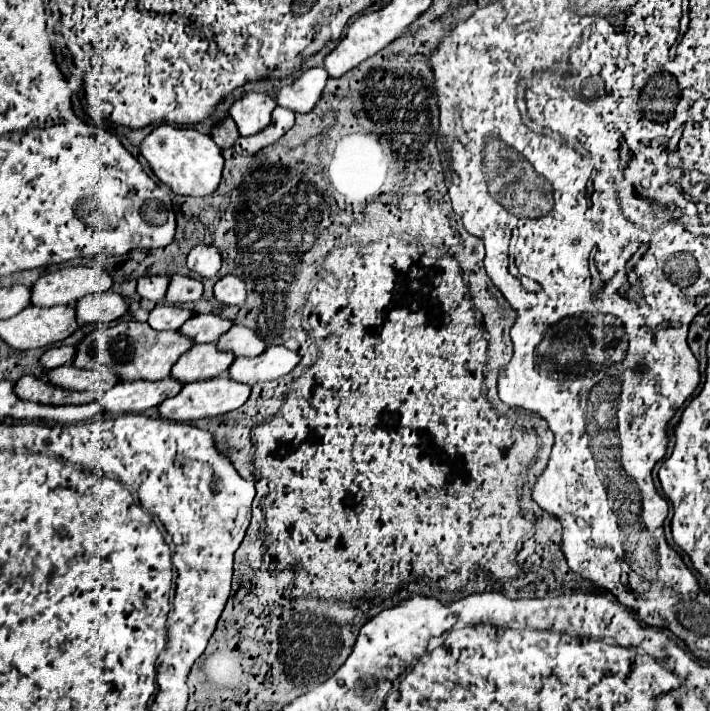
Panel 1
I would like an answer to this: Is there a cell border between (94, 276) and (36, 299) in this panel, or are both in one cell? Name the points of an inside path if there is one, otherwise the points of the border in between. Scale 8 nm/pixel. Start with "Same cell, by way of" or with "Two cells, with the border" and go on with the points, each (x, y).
Same cell, by way of (86, 284)

